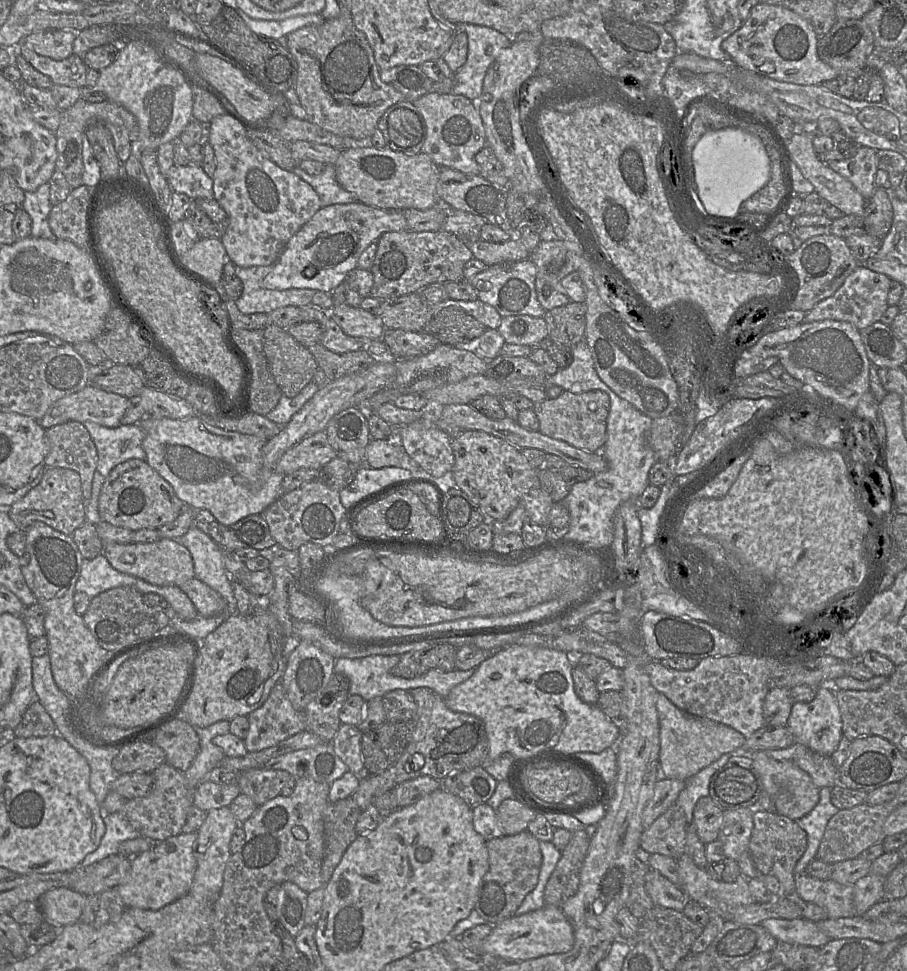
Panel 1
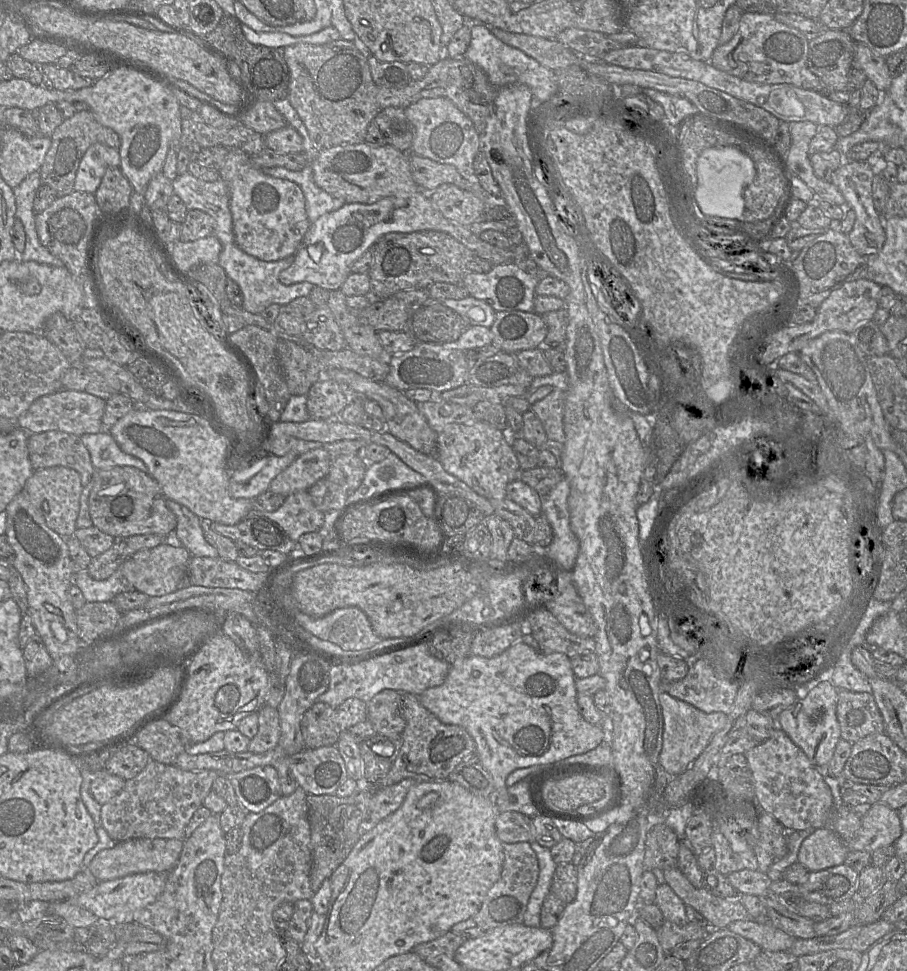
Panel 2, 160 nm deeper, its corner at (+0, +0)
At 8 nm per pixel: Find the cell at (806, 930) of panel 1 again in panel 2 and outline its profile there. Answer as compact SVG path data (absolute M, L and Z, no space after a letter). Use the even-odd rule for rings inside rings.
M734 921L727 928L754 942L762 950L772 952L788 951L796 939L771 924L760 924L755 921Z

